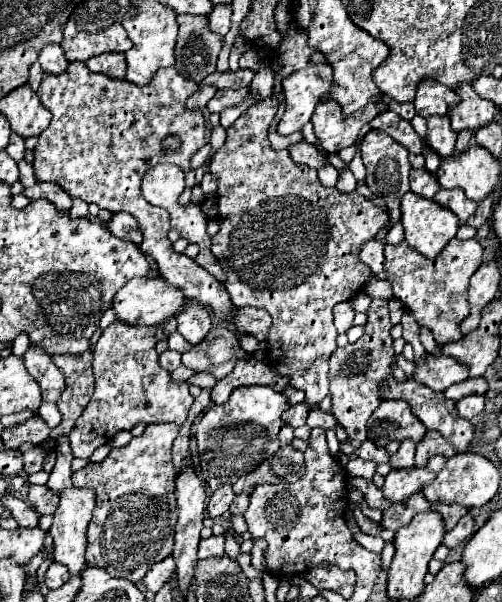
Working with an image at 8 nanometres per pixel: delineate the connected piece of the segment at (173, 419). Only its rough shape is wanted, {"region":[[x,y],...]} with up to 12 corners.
{"region":[[109,325],[69,437],[89,459],[137,423],[183,423],[193,397],[157,327]]}

